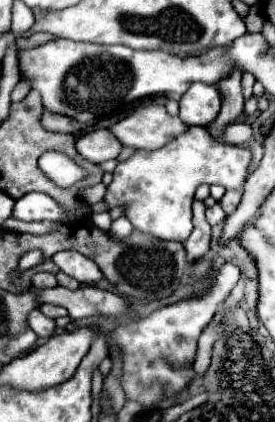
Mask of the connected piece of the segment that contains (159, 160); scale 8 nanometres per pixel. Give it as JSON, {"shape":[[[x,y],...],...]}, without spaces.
{"shape":[[[190,127],[158,151],[136,151],[128,161],[118,163],[114,181],[108,185],[104,201],[108,207],[126,205],[126,217],[142,231],[160,239],[186,241],[193,230],[192,203],[200,183],[218,183],[224,189],[244,189],[252,163],[250,149],[224,147],[210,141],[204,127]]]}

